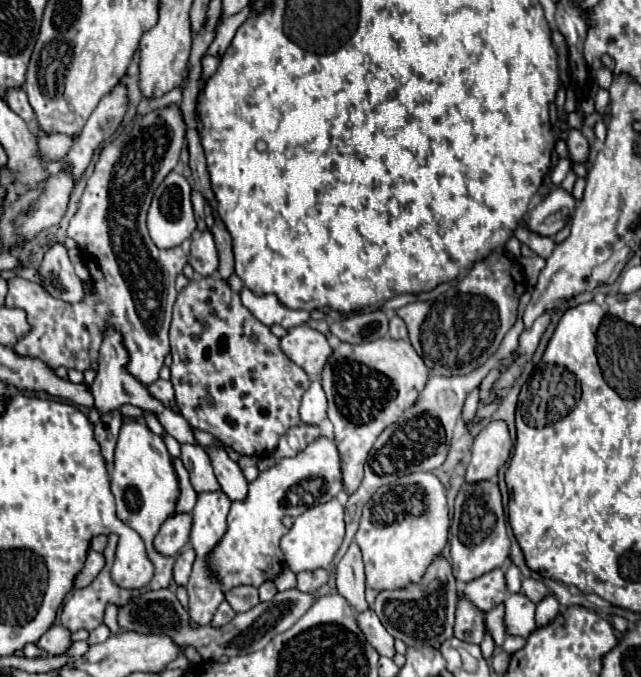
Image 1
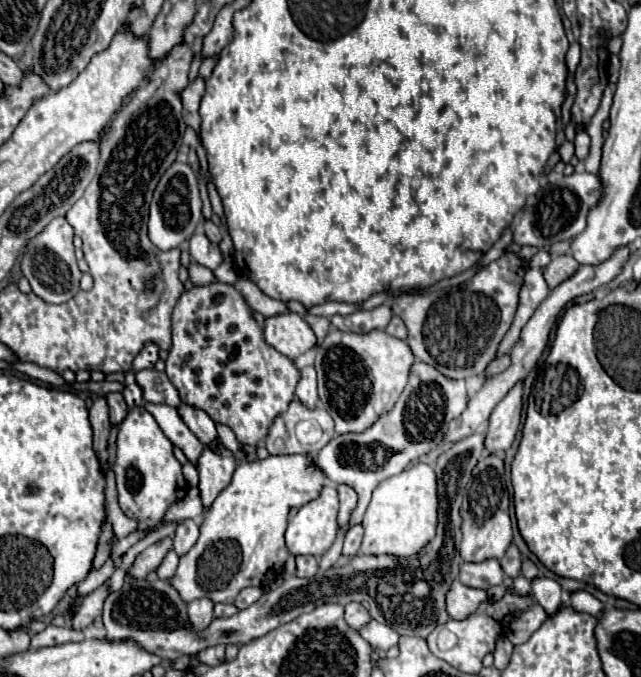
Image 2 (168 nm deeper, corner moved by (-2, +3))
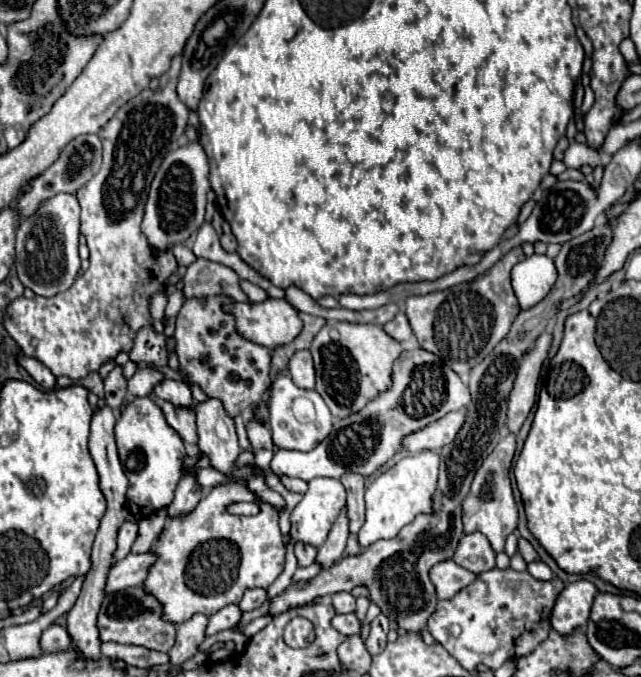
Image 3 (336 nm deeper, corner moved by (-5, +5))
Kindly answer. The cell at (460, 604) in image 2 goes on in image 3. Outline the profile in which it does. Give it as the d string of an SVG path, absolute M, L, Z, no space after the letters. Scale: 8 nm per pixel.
M448 560L448 562L438 562L436 566L432 566L430 578L432 578L432 584L436 586L438 598L448 600L458 590L472 584L476 576L472 572L464 570L462 566L458 566L454 560Z

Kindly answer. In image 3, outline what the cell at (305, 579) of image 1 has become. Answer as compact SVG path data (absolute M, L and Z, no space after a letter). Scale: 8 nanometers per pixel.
M296 542L294 550L296 550L296 558L298 558L300 566L310 566L316 560L316 548L314 546L308 546L304 542Z

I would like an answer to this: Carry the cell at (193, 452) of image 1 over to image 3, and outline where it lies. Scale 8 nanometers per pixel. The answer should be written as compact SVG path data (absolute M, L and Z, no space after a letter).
M162 400L162 412L168 420L168 424L180 434L184 442L196 444L196 414L190 408L184 406L172 406L170 402Z

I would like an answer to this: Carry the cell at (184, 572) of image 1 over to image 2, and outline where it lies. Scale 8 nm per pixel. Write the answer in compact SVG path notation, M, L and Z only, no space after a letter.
M193 520L179 522L179 526L173 534L173 548L179 558L185 556L185 552L189 552L189 548L193 548L193 544L197 542L197 536L199 536L199 526Z

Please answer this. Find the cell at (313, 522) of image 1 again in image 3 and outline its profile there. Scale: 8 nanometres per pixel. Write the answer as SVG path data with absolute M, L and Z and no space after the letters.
M314 478L308 484L310 484L308 492L304 494L300 504L290 514L290 522L292 522L290 546L300 540L300 542L306 542L306 544L318 548L324 544L332 524L336 522L336 518L340 514L340 508L346 506L346 490L344 490L342 482L336 478Z

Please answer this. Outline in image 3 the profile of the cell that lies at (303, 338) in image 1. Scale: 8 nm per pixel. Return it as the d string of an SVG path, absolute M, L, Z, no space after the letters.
M266 298L264 302L230 302L228 306L224 306L224 310L228 310L228 314L234 316L236 330L240 336L244 336L246 340L260 344L264 348L274 348L274 346L286 344L286 342L294 340L302 330L302 320L298 318L298 310L292 308L286 300Z

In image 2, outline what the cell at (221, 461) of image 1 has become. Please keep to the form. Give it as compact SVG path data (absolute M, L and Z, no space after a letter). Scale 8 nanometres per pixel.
M181 404L179 414L181 414L183 422L189 426L189 430L201 440L201 444L209 444L209 440L213 440L213 436L217 436L217 440L219 440L215 422L203 410L195 410L191 406Z

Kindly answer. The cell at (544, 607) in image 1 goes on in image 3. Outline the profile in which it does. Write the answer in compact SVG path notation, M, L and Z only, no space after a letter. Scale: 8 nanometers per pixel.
M534 560L528 564L528 572L538 578L538 580L550 580L552 578L552 570L548 564L544 564L542 560Z

